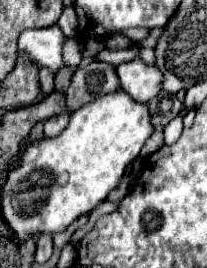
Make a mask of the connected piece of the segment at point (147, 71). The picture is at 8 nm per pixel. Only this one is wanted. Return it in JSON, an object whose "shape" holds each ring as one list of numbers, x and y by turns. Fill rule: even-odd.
{"shape":[[133,59,129,63,117,65,117,75,121,79,121,89,139,103,151,101,163,89,161,71,157,71,155,65,149,65,143,59]]}

